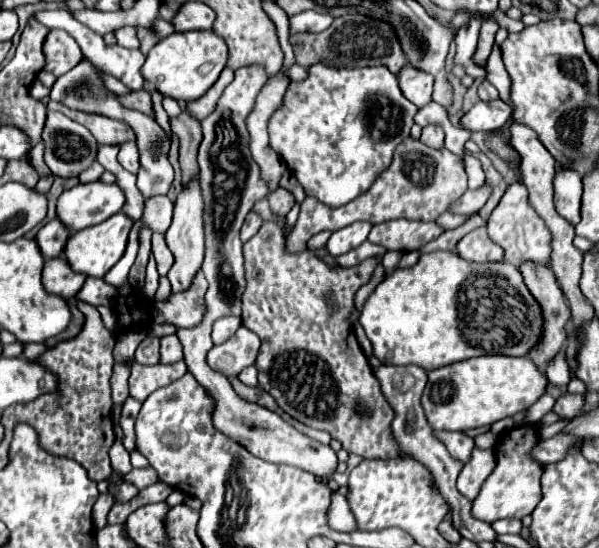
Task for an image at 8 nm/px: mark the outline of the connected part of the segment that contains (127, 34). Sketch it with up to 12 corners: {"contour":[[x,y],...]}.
{"contour":[[121,27],[115,31],[117,43],[139,49],[137,29]]}

